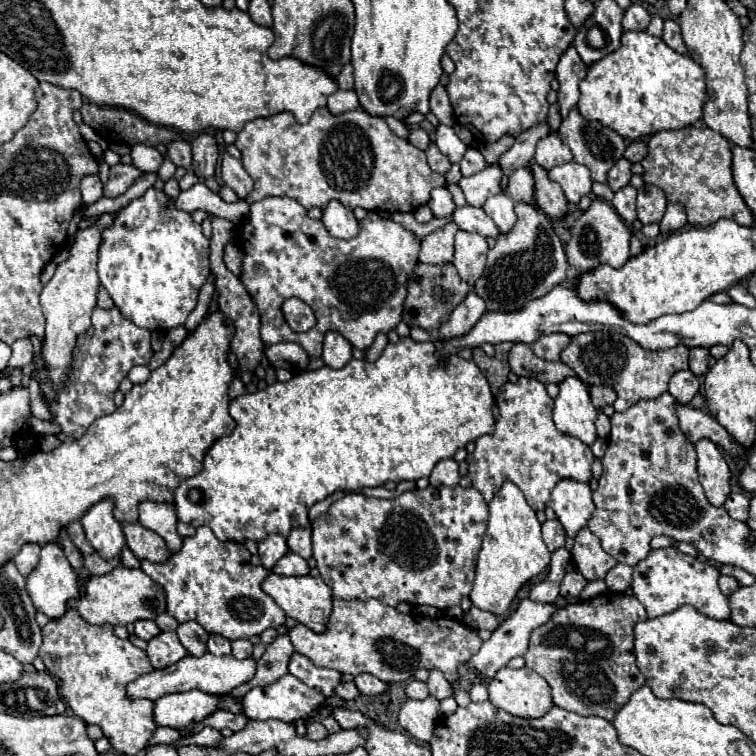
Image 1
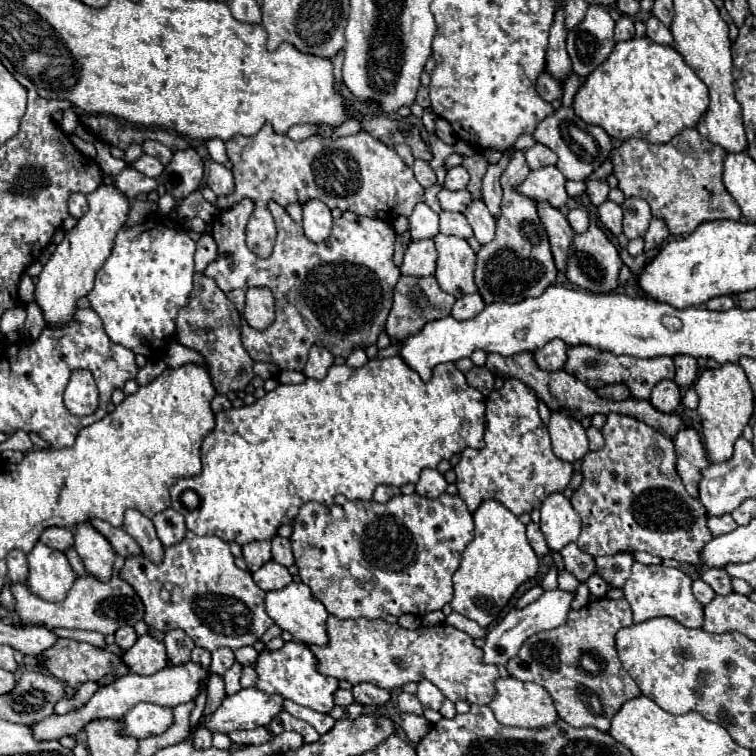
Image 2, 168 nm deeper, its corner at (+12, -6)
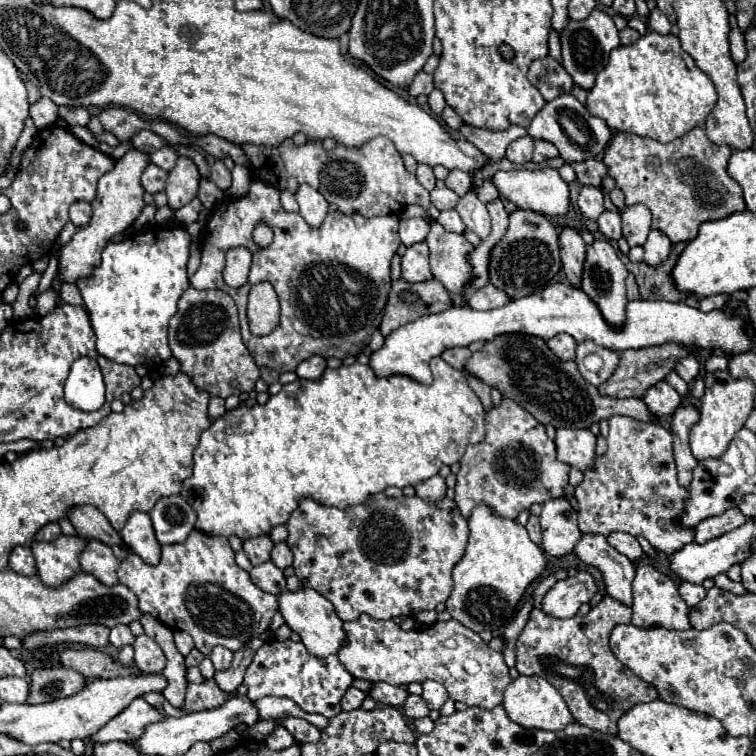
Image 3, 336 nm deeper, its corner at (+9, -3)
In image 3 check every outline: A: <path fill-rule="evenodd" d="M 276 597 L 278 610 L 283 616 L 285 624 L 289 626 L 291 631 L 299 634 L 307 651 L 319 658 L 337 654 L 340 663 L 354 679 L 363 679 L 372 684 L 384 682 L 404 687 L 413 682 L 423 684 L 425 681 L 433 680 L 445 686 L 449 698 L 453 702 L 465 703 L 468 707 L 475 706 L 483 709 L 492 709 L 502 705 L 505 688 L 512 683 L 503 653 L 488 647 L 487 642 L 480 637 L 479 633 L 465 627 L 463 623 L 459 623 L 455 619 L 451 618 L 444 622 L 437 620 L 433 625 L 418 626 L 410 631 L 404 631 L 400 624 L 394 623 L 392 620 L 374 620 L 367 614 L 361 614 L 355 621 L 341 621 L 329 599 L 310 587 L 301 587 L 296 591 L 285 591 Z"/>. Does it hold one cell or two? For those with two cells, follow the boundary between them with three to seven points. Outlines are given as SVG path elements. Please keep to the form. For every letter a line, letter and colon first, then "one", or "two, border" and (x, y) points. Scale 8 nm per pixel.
A: two, border (343, 621), (344, 641), (337, 653)

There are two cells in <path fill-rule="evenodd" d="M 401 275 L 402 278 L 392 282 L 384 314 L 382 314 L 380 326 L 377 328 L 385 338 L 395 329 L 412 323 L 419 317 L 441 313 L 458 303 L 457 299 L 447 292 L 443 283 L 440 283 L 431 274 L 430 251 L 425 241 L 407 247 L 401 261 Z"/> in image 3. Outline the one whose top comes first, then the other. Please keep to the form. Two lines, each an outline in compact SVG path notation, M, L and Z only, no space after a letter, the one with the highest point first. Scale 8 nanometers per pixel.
M425 241L407 247L401 261L401 275L409 283L434 279L430 268L430 251Z
M400 278L392 282L377 329L386 338L395 329L412 323L419 317L441 313L457 303L457 299L447 292L443 283L435 278L419 283L409 283Z

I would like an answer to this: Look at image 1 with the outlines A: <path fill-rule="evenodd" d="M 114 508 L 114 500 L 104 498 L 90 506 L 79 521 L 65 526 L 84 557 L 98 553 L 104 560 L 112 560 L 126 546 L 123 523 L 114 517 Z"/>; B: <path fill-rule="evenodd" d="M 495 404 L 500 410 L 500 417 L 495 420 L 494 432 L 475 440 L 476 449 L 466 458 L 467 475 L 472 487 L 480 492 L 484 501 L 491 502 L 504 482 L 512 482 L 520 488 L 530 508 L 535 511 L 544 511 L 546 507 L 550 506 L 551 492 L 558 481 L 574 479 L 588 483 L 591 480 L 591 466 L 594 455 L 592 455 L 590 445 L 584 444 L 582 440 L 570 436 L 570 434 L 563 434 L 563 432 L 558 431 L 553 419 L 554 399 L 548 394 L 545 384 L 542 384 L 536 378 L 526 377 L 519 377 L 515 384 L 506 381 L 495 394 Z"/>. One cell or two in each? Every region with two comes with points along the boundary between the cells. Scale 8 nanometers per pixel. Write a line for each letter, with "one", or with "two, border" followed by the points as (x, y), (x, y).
A: two, border (79, 521), (87, 541), (95, 552)
B: one

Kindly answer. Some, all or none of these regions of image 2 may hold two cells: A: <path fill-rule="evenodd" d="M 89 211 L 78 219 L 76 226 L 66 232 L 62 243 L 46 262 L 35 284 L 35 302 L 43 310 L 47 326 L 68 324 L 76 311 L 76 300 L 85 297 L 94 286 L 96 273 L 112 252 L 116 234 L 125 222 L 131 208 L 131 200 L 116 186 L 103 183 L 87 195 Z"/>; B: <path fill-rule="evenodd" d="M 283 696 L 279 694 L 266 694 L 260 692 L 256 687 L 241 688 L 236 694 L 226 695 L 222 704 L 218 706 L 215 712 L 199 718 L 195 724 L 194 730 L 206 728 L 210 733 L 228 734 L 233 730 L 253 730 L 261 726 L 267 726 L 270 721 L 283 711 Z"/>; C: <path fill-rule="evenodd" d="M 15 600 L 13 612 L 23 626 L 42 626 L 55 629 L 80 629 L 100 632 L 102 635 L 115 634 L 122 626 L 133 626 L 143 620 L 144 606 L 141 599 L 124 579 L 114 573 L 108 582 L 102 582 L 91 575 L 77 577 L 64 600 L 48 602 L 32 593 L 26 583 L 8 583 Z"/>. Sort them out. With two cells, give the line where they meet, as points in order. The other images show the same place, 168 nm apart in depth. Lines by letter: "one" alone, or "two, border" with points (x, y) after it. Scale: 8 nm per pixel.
A: one
B: one
C: one

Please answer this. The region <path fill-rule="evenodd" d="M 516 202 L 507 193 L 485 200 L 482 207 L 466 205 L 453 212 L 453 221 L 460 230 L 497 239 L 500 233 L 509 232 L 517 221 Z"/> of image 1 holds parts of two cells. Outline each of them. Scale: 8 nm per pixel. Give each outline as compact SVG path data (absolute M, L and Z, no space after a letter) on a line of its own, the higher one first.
M500 193L485 200L484 212L494 220L501 233L509 232L517 221L516 202L507 193Z
M466 205L453 212L453 221L460 230L497 239L500 229L482 207Z

